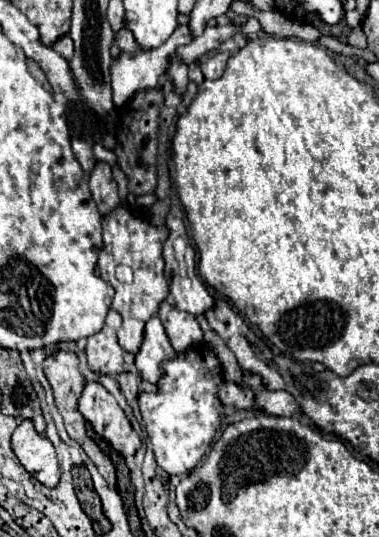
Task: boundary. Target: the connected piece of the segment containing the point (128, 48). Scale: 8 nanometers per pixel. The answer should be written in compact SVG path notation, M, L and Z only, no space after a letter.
M125 26L117 32L117 36L115 36L115 44L117 44L125 54L129 54L129 56L135 56L137 52L141 52L139 44L137 44L135 38L133 38L133 32L131 32L129 28L125 28Z

